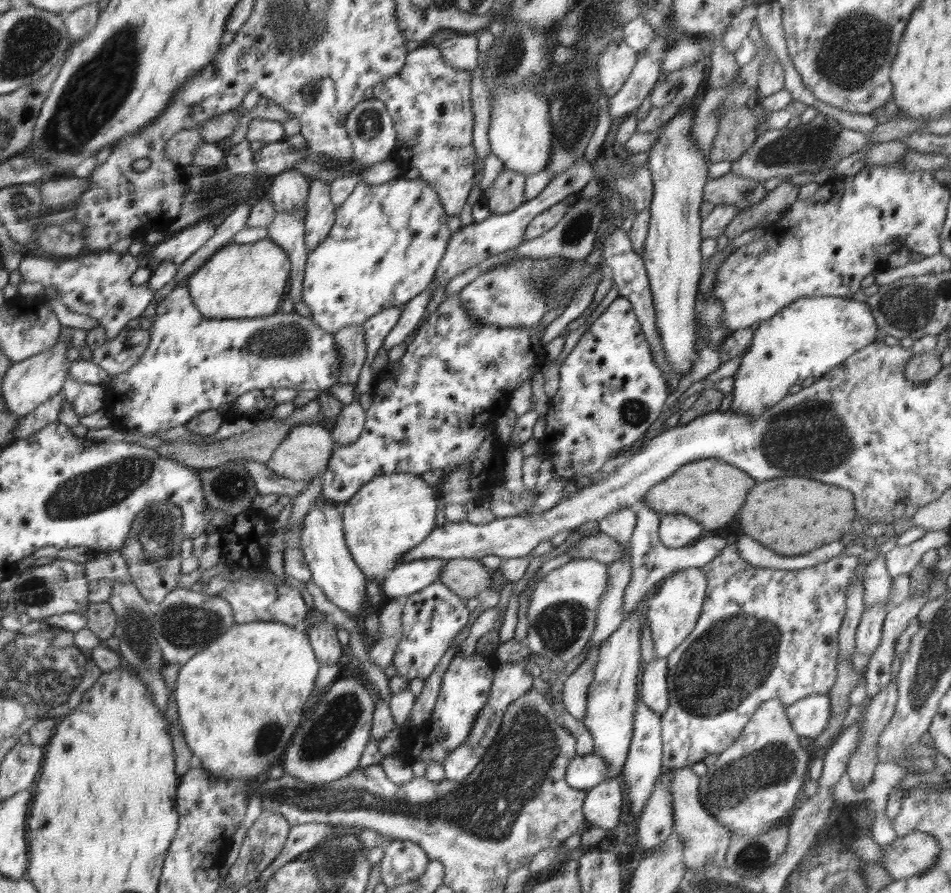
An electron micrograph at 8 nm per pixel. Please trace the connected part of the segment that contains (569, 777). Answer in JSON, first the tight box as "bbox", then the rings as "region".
{"bbox":[566,753,608,790],"region":[[[590,753],[586,755],[576,755],[568,764],[566,770],[566,783],[575,789],[589,790],[593,786],[604,782],[608,774],[608,767],[604,757]]]}

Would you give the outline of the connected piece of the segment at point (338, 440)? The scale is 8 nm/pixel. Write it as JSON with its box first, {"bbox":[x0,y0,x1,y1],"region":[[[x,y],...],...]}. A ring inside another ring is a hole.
{"bbox":[327,386,365,447],"region":[[[355,386],[353,401],[341,409],[337,421],[327,435],[334,439],[336,446],[346,447],[360,436],[364,424],[365,410],[360,405],[359,394]]]}

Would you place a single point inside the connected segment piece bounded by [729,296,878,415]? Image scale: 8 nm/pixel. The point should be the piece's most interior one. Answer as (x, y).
(814, 334)

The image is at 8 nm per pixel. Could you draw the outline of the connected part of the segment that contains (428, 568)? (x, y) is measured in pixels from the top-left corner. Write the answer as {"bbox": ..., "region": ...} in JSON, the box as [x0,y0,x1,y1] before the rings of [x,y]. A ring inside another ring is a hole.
{"bbox":[381,558,446,598],"region":[[[422,558],[396,565],[384,577],[381,584],[387,598],[409,597],[439,580],[440,571],[446,560],[442,558]]]}

